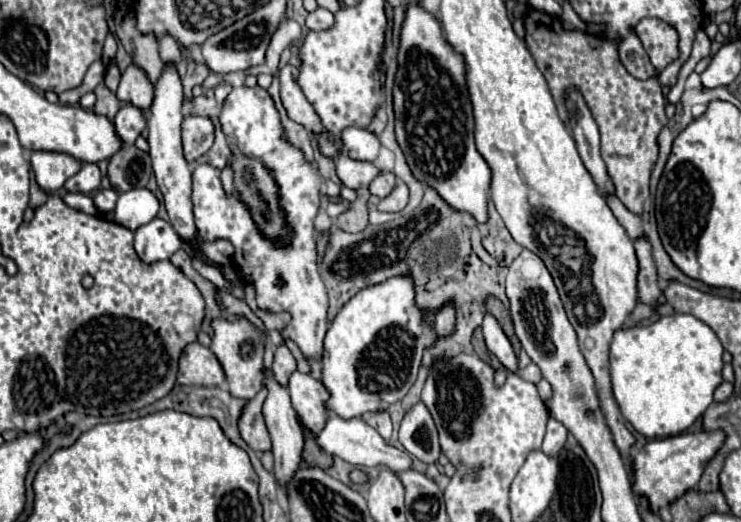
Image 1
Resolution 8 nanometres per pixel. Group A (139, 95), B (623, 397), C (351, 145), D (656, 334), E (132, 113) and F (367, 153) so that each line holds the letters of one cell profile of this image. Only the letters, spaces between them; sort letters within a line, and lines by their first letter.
A
B D
C F
E

